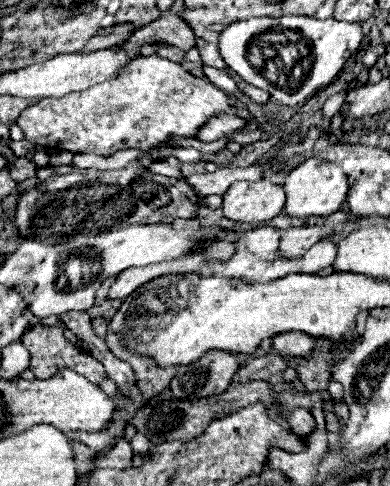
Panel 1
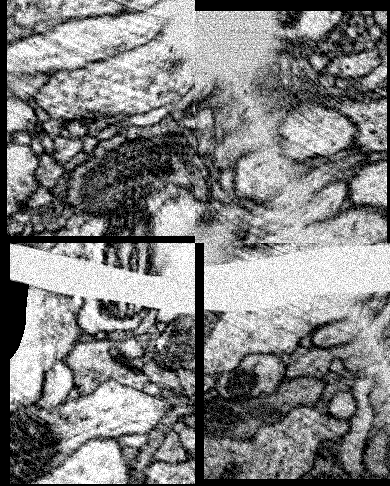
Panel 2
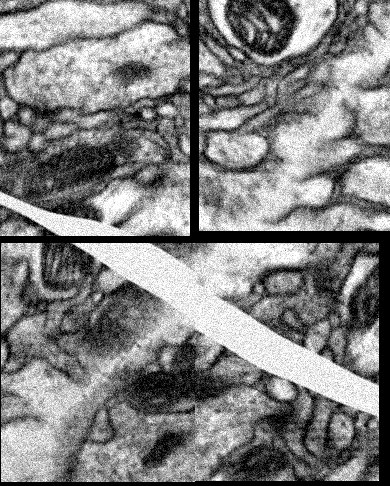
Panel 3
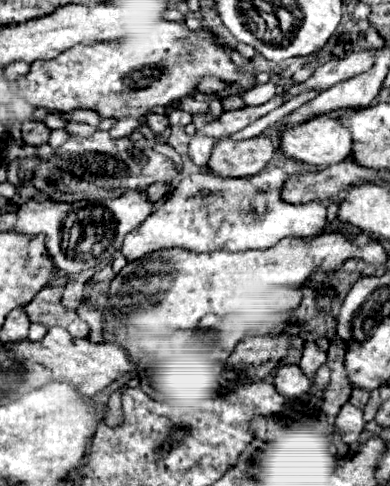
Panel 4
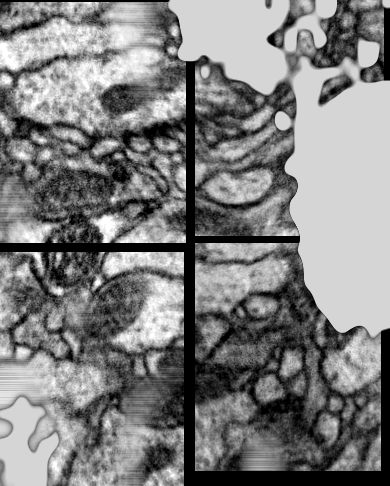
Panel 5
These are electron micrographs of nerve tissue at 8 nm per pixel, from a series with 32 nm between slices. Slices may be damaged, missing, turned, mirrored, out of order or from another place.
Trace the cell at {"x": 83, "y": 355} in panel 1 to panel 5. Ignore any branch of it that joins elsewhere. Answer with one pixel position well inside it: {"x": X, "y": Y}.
{"x": 31, "y": 331}

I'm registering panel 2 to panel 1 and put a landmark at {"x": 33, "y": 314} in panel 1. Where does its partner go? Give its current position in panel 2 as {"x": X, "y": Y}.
{"x": 77, "y": 329}

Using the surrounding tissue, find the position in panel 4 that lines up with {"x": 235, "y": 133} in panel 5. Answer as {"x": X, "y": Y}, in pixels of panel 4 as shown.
{"x": 238, "y": 105}

